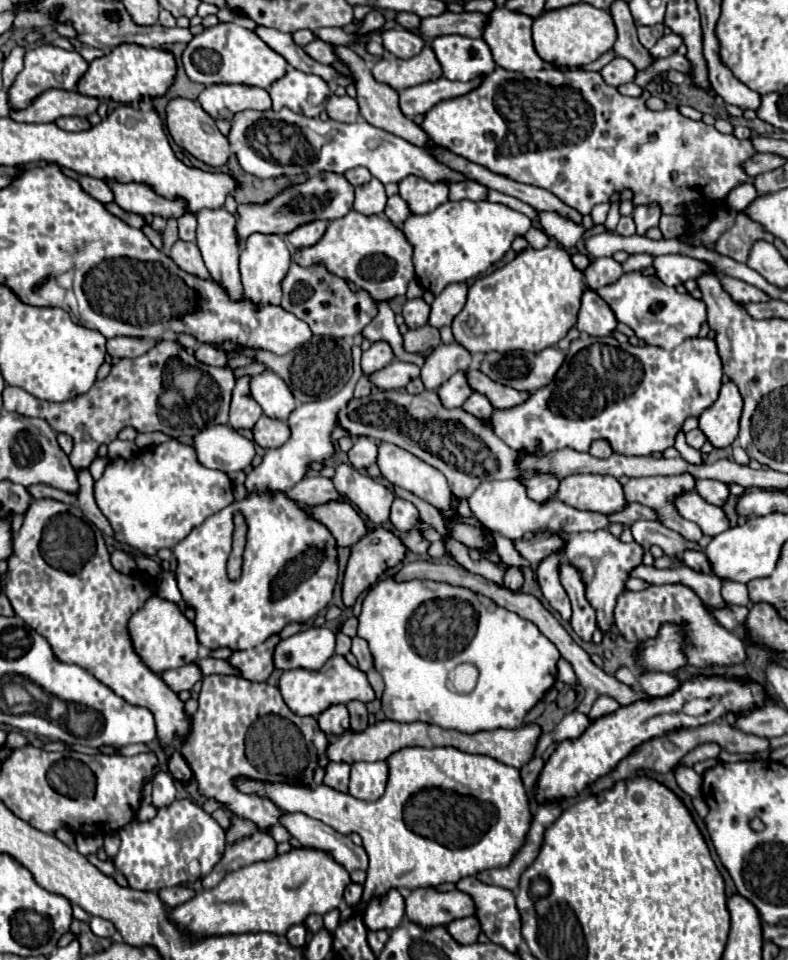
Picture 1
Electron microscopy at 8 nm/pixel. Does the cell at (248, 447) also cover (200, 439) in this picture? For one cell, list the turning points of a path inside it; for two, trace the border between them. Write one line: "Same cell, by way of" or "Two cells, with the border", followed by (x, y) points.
Same cell, by way of (224, 440)

